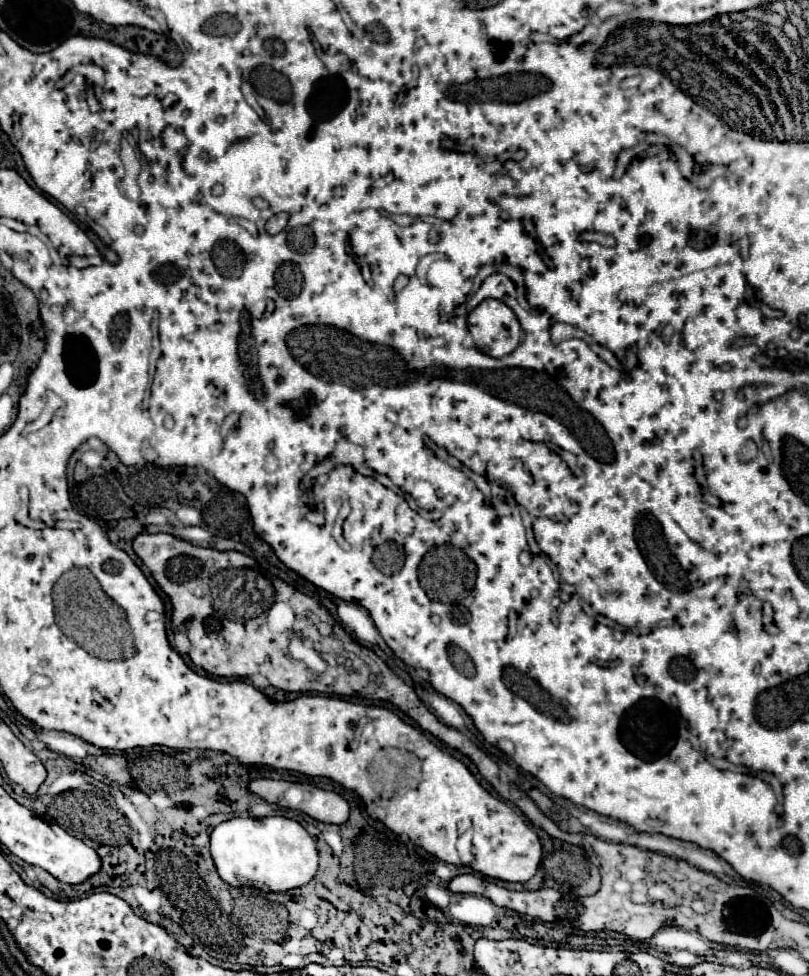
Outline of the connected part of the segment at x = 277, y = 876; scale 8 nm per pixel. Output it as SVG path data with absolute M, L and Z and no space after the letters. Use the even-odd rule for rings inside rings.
M229 819L211 833L211 857L219 877L231 887L257 887L261 891L285 893L307 885L319 865L317 847L311 835L293 819Z

